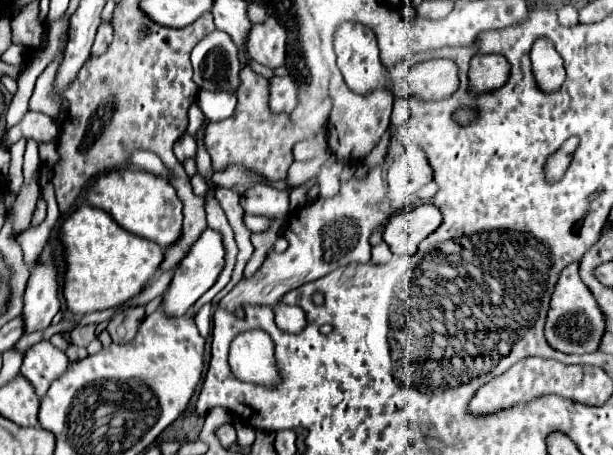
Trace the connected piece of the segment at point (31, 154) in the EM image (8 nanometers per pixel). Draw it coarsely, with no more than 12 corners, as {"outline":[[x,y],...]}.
{"outline":[[26,142],[24,180],[30,180],[40,164],[38,142]]}

